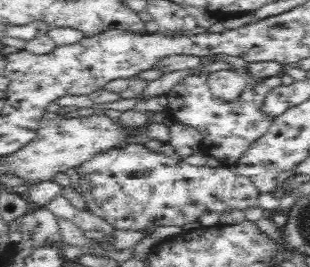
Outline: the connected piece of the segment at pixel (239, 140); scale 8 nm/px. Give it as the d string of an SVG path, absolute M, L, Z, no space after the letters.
M271 61L271 62L258 62L247 65L248 73L254 75L254 77L263 77L261 82L248 81L244 91L240 93L238 99L234 101L224 101L218 99L208 88L206 83L207 73L199 71L189 73L185 79L183 79L176 86L172 87L168 93L165 93L165 97L168 100L167 110L169 117L173 120L173 123L182 123L182 125L189 125L194 127L202 135L202 151L209 157L216 157L219 163L224 166L234 167L239 157L248 149L248 146L258 139L261 135L266 133L266 130L270 127L273 122L273 118L266 115L262 111L262 104L268 92L280 86L280 77L276 76L281 71L282 64Z

